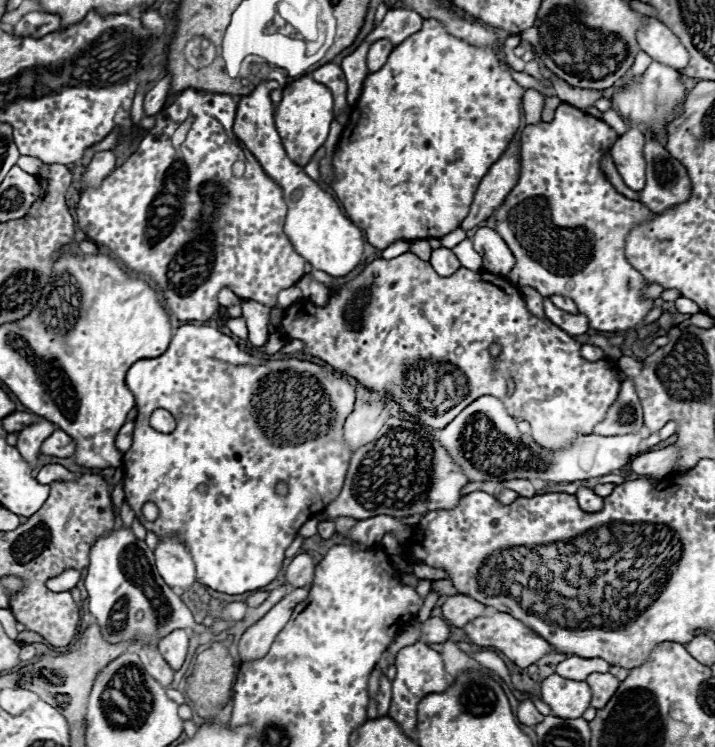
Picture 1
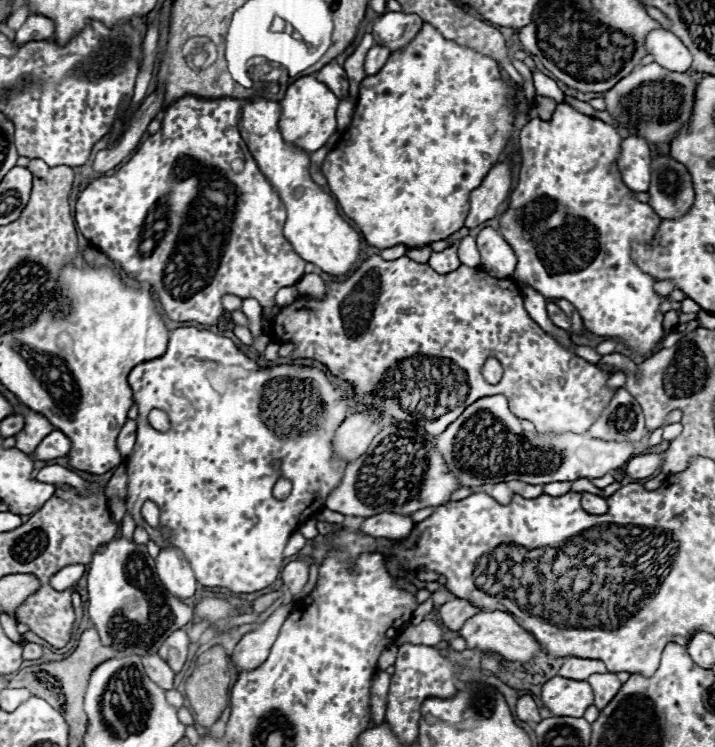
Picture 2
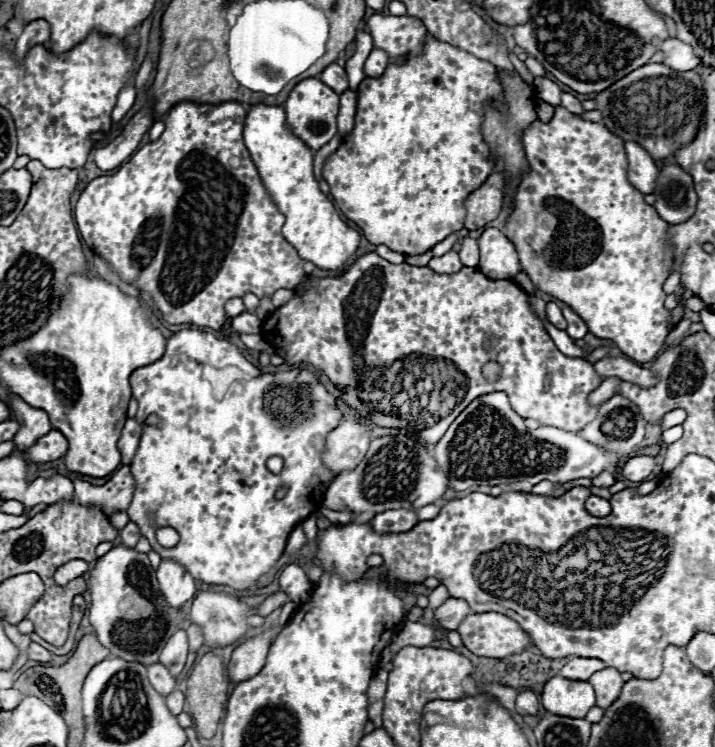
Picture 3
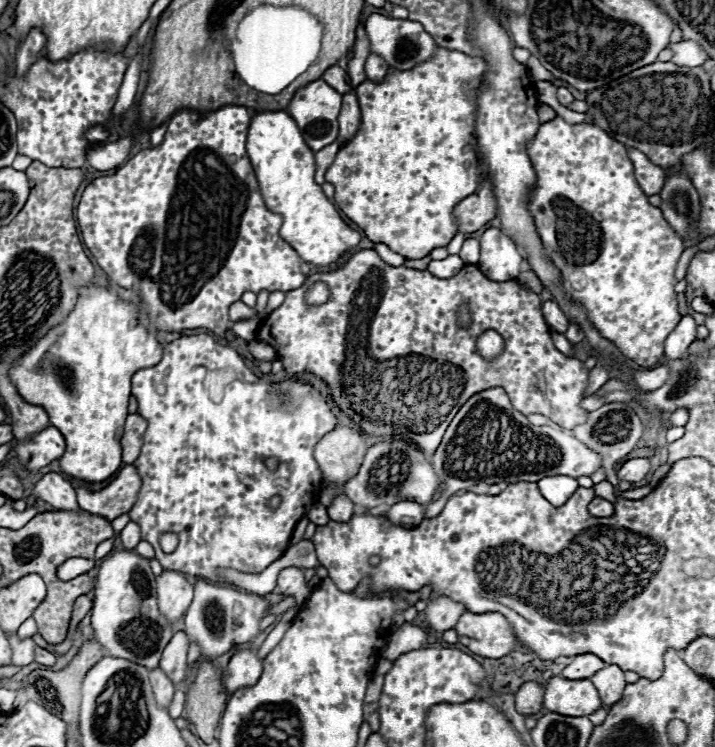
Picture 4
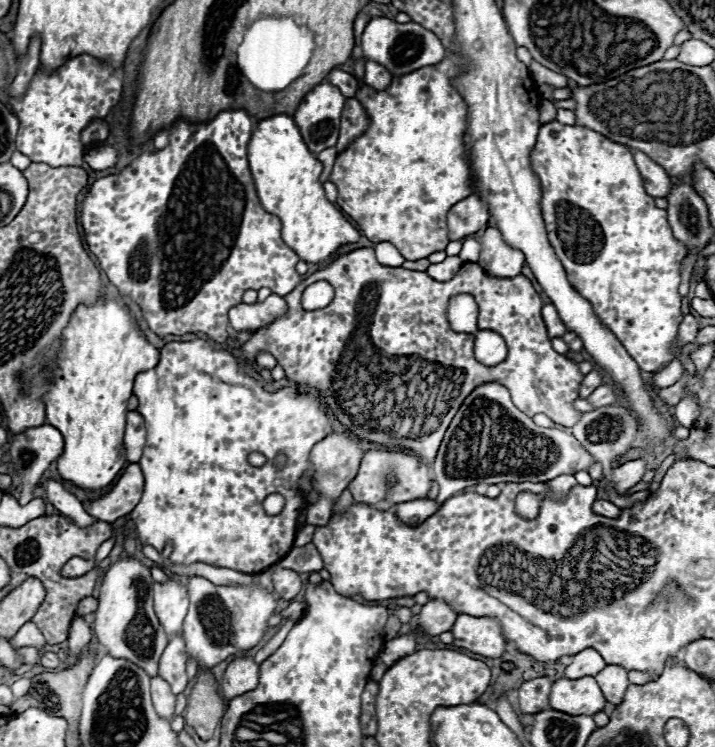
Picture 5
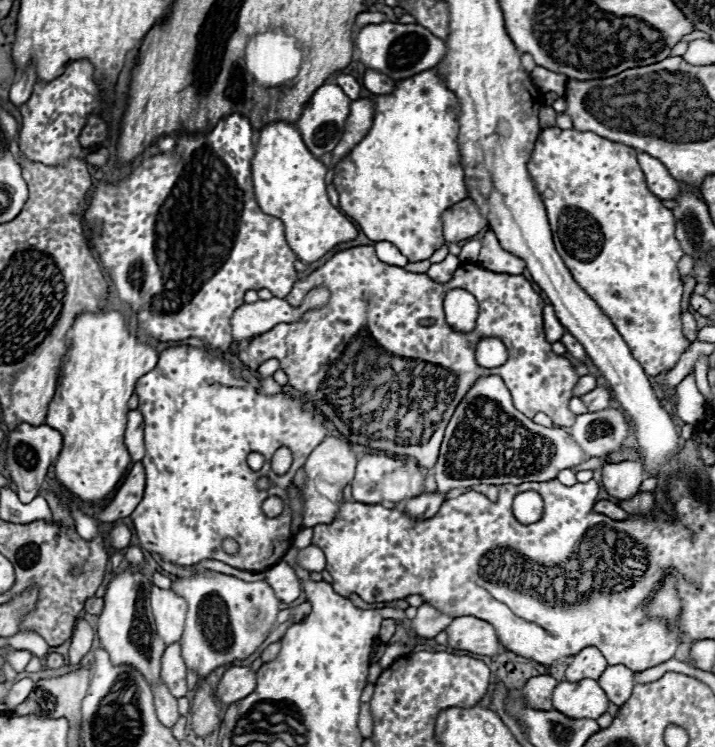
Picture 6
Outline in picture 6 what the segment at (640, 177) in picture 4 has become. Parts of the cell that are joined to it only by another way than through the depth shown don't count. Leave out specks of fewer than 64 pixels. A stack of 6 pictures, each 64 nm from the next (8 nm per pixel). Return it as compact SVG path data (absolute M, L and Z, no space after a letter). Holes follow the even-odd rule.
M642 152L638 154L638 162L644 170L644 176L648 180L648 188L652 194L656 194L660 200L674 200L680 194L682 184L668 174L666 166L660 160Z

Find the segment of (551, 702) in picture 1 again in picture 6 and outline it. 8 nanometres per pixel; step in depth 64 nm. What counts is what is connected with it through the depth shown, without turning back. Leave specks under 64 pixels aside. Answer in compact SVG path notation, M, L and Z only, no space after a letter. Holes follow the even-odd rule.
M584 678L580 682L560 682L552 696L554 710L568 718L600 718L608 710L608 698L596 680Z

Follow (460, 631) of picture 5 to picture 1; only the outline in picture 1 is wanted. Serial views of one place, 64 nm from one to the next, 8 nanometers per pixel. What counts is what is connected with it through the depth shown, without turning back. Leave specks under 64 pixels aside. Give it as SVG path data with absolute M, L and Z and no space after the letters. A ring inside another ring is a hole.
M496 612L492 616L478 616L478 618L470 620L464 626L464 632L466 632L466 636L470 638L472 644L500 650L504 656L508 656L520 668L526 668L526 666L534 664L536 660L540 660L542 656L546 656L546 654L552 652L552 646L546 640L542 640L538 634L534 634L520 620L516 620L514 616L510 616L506 612Z

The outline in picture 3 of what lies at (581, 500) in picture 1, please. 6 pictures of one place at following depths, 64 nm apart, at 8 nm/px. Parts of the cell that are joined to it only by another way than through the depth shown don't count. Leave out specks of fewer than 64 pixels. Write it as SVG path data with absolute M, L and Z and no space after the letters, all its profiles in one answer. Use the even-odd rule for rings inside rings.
M590 496L588 500L586 500L586 510L592 514L592 516L596 516L596 518L604 518L604 516L608 516L610 514L610 502L608 500L604 500L604 498L600 498L600 496Z

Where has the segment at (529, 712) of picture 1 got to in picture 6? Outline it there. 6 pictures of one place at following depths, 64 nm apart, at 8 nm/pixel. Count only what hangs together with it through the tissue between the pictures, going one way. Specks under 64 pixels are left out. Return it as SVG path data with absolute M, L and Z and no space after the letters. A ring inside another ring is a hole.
M548 674L534 676L526 682L526 686L522 688L522 694L526 696L526 700L532 708L550 710L552 708L552 692L554 692L556 684L558 684L558 680Z

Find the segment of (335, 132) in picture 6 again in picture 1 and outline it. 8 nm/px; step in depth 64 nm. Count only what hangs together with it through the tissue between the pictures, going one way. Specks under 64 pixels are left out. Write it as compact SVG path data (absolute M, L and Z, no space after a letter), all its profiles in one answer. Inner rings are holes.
M302 76L300 80L294 80L284 88L282 102L276 106L276 128L292 160L306 166L312 154L326 142L332 122L334 122L334 98L324 84L312 80L310 76Z

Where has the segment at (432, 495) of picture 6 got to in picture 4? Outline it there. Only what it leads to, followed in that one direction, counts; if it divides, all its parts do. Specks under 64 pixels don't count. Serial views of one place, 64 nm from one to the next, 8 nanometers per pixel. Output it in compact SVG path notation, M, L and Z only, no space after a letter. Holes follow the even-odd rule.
M406 500L406 502L394 504L384 516L388 516L388 520L396 526L414 528L424 520L424 512L426 512L426 504L416 504Z

